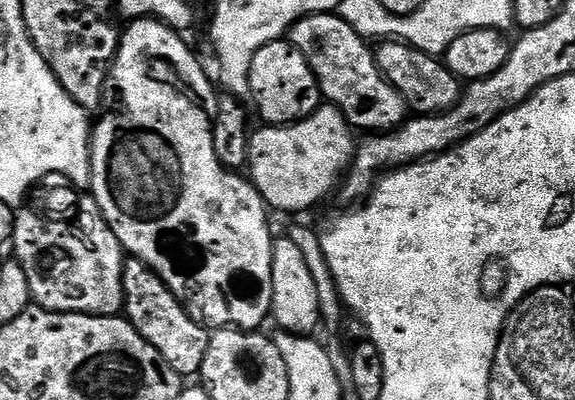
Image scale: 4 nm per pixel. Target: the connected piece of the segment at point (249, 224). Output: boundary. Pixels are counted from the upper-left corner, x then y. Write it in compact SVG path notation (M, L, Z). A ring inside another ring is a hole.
M133 19L128 22L128 25L129 30L127 28L124 30L121 38L121 45L117 49L117 58L113 60L113 64L109 71L109 81L111 82L112 88L114 85L114 87L121 92L121 109L115 110L114 113L107 114L98 125L96 122L91 129L91 148L89 150L89 162L91 163L91 171L93 172L91 195L96 199L97 205L101 209L101 213L105 216L105 222L111 227L111 231L115 231L115 235L119 239L121 248L125 250L130 258L141 261L147 267L151 267L151 271L155 271L155 275L159 275L159 279L163 279L165 286L181 301L181 304L185 306L186 311L191 315L191 319L196 321L198 325L209 331L231 328L243 329L246 331L260 330L262 328L261 324L263 324L265 320L270 320L273 311L272 253L275 233L272 233L272 231L269 230L268 215L270 216L270 214L267 212L265 200L259 195L259 191L254 187L252 180L246 179L240 172L226 169L223 163L219 163L219 159L215 155L215 143L213 142L213 114L217 112L218 90L215 88L215 85L215 90L213 90L213 85L209 82L209 77L205 74L204 67L197 62L196 55L189 50L188 43L181 38L184 36L182 36L178 30L171 28L170 25L166 25L163 21L154 21L152 19Z

